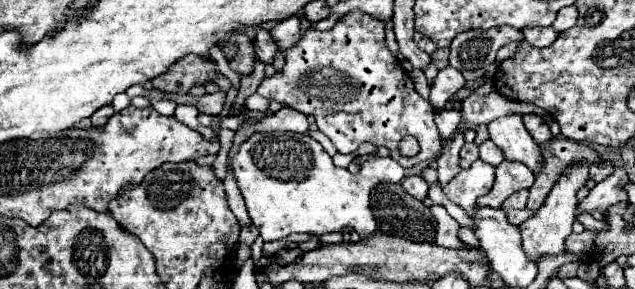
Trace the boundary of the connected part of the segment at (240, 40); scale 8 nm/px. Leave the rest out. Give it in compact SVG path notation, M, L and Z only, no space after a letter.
M239 33L239 35L233 35L227 43L235 43L239 47L239 55L233 61L229 61L231 69L237 71L239 75L249 75L255 67L255 47L251 39L245 33Z

